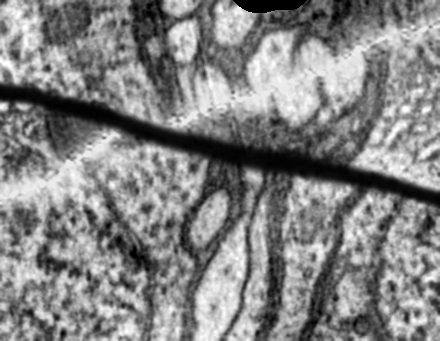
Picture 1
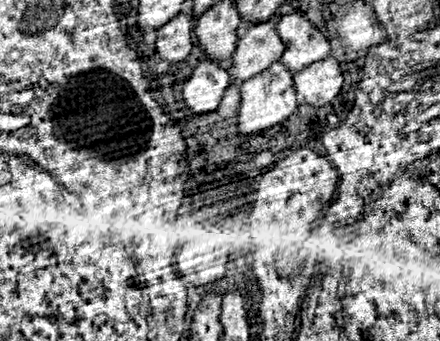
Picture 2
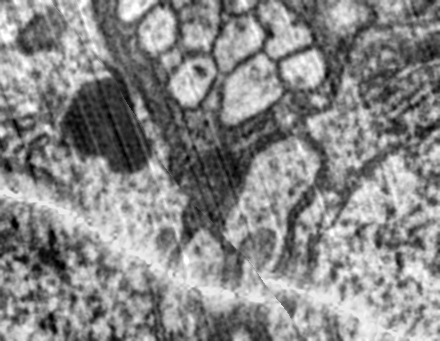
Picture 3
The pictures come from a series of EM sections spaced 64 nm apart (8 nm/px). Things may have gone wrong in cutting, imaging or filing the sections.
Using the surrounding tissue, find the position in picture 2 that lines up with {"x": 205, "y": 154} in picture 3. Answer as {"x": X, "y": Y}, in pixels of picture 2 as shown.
{"x": 217, "y": 170}

